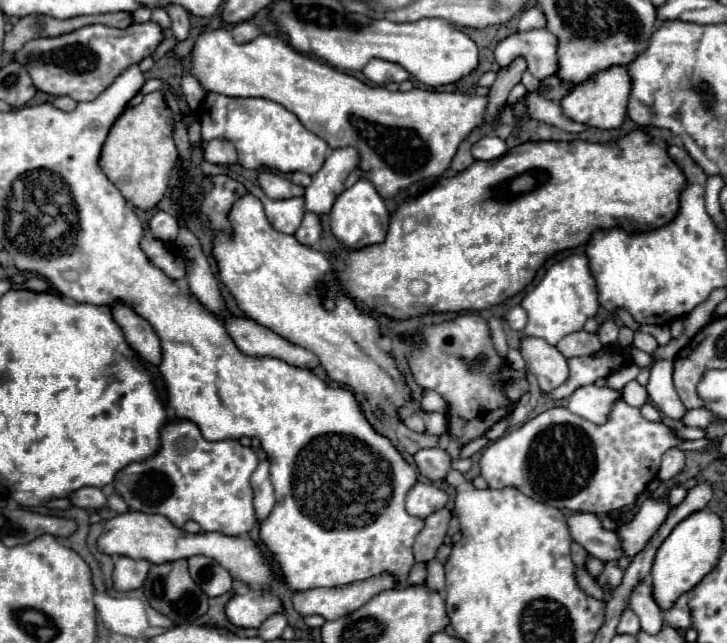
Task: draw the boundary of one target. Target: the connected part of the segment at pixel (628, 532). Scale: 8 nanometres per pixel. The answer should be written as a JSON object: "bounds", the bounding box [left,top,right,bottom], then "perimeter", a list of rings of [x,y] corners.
{"bounds":[618,497,670,557],"perimeter":[[[648,497],[642,503],[638,515],[632,519],[632,523],[622,525],[618,529],[618,537],[622,537],[624,553],[630,555],[630,557],[634,557],[638,551],[642,551],[644,545],[646,545],[646,541],[650,541],[650,537],[664,523],[668,511],[670,511],[668,497],[662,497],[662,499]]]}

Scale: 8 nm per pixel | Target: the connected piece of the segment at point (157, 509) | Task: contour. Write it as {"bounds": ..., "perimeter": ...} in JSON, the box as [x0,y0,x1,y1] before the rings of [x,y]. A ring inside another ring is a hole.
{"bounds":[114,419,258,535],"perimeter":[[[174,419],[166,423],[160,431],[160,449],[150,459],[130,463],[126,469],[122,469],[116,479],[114,487],[116,493],[126,501],[130,511],[140,513],[156,513],[168,517],[176,527],[182,527],[186,521],[196,521],[202,531],[220,531],[230,535],[244,535],[256,525],[256,513],[254,513],[254,491],[250,487],[250,475],[254,473],[258,465],[258,457],[250,447],[242,447],[236,439],[224,439],[224,441],[206,441],[200,433],[200,429],[188,421],[188,419]],[[190,437],[196,441],[194,449],[186,451],[186,455],[178,455],[176,441]]]}

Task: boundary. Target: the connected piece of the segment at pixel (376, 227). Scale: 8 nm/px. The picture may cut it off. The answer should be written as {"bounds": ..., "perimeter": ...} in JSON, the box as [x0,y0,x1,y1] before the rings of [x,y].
{"bounds":[330,179,390,251],"perimeter":[[[360,179],[350,189],[342,191],[338,195],[332,211],[330,211],[332,235],[348,251],[362,249],[362,247],[368,247],[368,245],[374,245],[374,243],[382,243],[386,239],[386,233],[388,233],[388,221],[390,221],[390,215],[388,215],[388,209],[384,205],[382,197],[376,193],[374,185],[370,181],[364,181],[364,179]]]}

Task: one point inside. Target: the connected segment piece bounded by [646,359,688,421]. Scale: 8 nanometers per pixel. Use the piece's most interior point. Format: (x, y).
(660, 388)

